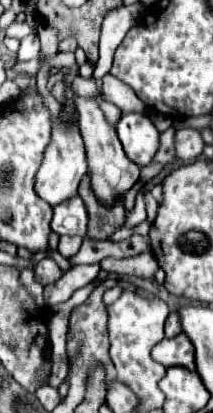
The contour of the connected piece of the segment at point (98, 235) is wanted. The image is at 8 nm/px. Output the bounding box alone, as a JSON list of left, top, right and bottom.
[78,175,126,239]

